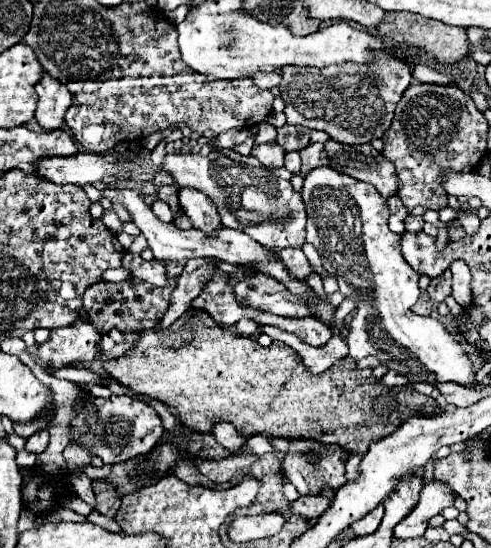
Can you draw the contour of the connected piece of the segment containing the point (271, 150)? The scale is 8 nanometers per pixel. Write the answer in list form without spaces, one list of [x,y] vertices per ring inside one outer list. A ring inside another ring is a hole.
[[[271,141],[271,143],[259,143],[259,145],[253,147],[251,155],[257,157],[263,167],[267,167],[267,169],[277,169],[277,167],[283,167],[285,149],[283,149],[281,145],[277,145],[275,141]]]

